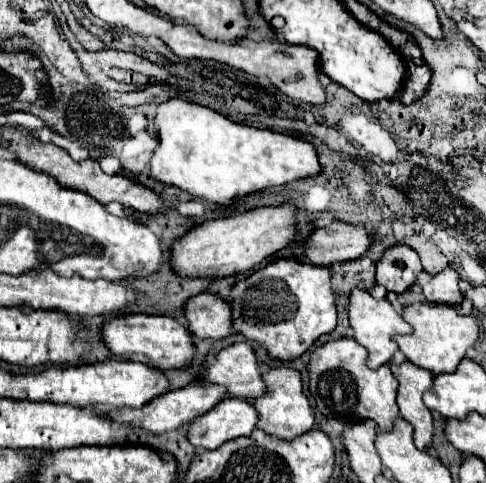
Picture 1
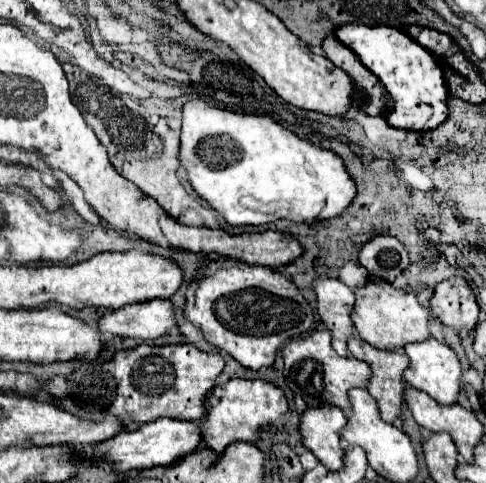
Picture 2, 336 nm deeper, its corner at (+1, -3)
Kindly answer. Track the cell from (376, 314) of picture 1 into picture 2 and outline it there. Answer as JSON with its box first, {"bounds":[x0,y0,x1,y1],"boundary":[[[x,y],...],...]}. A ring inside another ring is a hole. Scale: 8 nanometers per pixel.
{"bounds":[313,278,355,356],"boundary":[[[317,278],[313,280],[313,292],[317,296],[317,310],[321,322],[329,328],[333,336],[333,350],[339,356],[347,356],[347,340],[355,336],[351,322],[351,310],[355,294],[337,278]]]}

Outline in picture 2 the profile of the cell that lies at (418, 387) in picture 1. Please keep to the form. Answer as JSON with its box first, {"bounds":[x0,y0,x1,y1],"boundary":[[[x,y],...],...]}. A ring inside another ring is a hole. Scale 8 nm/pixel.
{"bounds":[347,338,409,422],"boundary":[[[351,338],[347,346],[357,360],[369,364],[371,378],[367,392],[375,398],[381,418],[385,422],[393,422],[405,404],[403,372],[409,366],[409,358],[403,352],[387,352],[373,348],[361,338]]]}

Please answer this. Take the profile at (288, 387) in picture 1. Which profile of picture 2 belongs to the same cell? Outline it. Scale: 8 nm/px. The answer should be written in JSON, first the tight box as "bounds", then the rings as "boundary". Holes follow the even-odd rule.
{"bounds":[199,380,287,454],"boundary":[[[229,380],[221,386],[215,386],[213,392],[205,398],[207,416],[199,422],[201,440],[207,448],[221,454],[233,442],[253,442],[257,440],[257,432],[261,426],[277,420],[287,412],[287,398],[285,394],[271,382],[265,380]]]}

